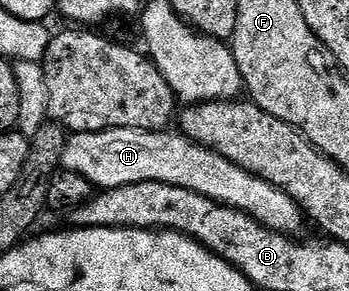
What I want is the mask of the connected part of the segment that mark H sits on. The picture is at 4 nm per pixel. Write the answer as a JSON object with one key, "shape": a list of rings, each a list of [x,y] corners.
{"shape":[[[109,128],[103,132],[76,132],[66,141],[61,167],[72,170],[76,174],[84,174],[84,178],[88,178],[90,184],[102,190],[116,186],[132,186],[132,182],[168,182],[168,186],[180,186],[184,190],[192,190],[196,194],[204,194],[218,204],[253,216],[256,222],[260,222],[271,232],[298,234],[301,233],[298,231],[302,228],[302,220],[304,221],[302,209],[291,196],[284,194],[284,190],[272,186],[268,182],[264,182],[264,178],[236,166],[236,162],[228,162],[228,158],[221,157],[213,148],[208,148],[204,144],[196,144],[186,135],[174,130],[149,132],[139,128]]]}

